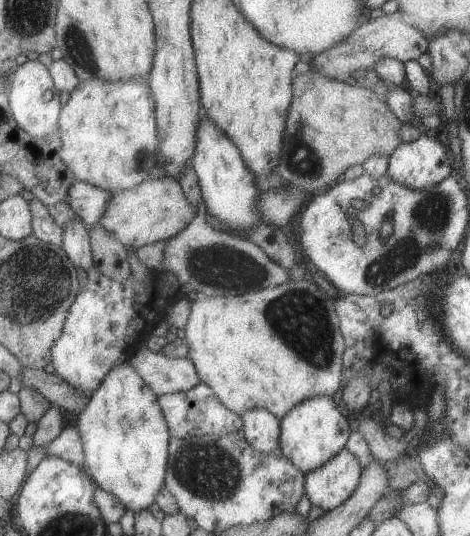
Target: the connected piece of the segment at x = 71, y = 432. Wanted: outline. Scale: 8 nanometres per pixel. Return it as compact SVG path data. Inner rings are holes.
M64 426L62 432L48 444L41 446L46 456L58 456L74 465L84 468L86 464L82 440L77 427Z

